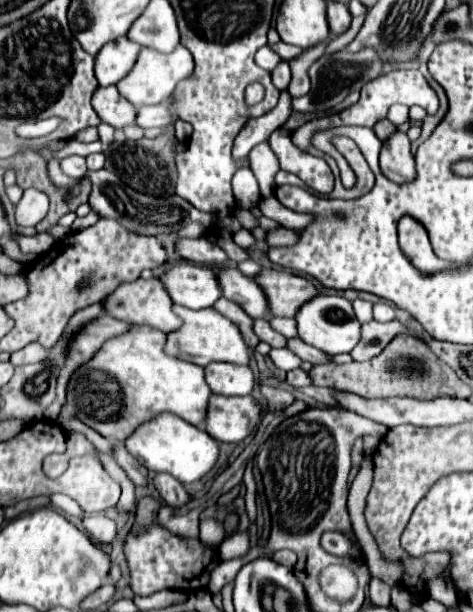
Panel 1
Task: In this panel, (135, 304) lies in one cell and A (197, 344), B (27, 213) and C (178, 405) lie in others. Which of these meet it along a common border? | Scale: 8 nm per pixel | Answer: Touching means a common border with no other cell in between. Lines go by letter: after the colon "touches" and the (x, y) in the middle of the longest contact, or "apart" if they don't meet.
A: touches (179, 318)
B: apart
C: touches (150, 326)

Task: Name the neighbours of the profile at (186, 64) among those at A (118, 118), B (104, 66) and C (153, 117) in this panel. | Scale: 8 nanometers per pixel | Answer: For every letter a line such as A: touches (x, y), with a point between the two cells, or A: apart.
A: touches (125, 97)
B: touches (131, 67)
C: touches (151, 104)

